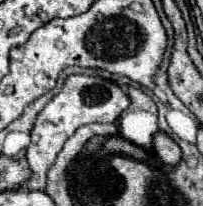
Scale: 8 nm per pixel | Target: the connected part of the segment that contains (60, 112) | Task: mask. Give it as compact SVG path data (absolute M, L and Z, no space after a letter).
M71 75L67 77L63 89L59 95L55 95L45 109L39 113L35 127L31 131L31 145L27 149L27 161L33 171L31 179L27 181L29 189L45 189L47 171L55 163L57 153L63 149L63 143L81 127L87 123L115 123L119 115L129 107L127 93L117 87L115 83L93 77L93 75Z

